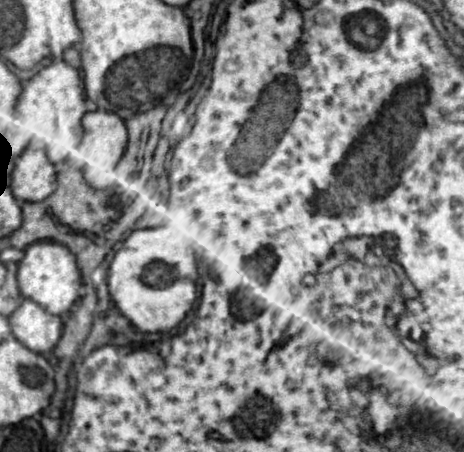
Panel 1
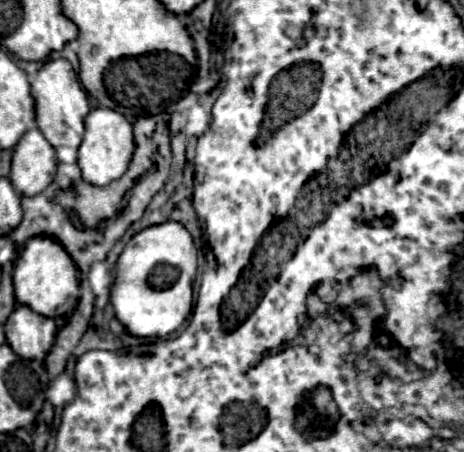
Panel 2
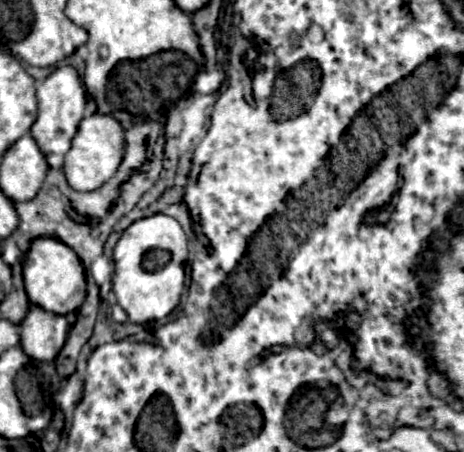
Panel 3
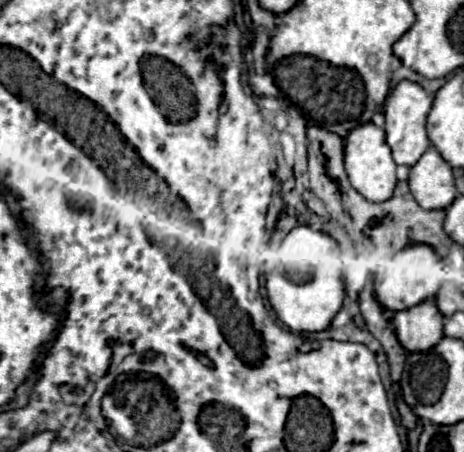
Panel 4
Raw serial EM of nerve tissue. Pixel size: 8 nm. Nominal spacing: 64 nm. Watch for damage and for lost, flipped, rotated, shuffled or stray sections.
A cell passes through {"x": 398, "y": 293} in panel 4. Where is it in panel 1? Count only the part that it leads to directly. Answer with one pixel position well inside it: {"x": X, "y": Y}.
{"x": 48, "y": 274}

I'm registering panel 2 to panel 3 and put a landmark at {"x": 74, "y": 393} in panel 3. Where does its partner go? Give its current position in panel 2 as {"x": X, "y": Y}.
{"x": 65, "y": 393}

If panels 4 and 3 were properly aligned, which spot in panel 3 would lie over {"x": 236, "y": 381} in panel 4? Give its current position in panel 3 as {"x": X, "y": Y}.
{"x": 223, "y": 381}

